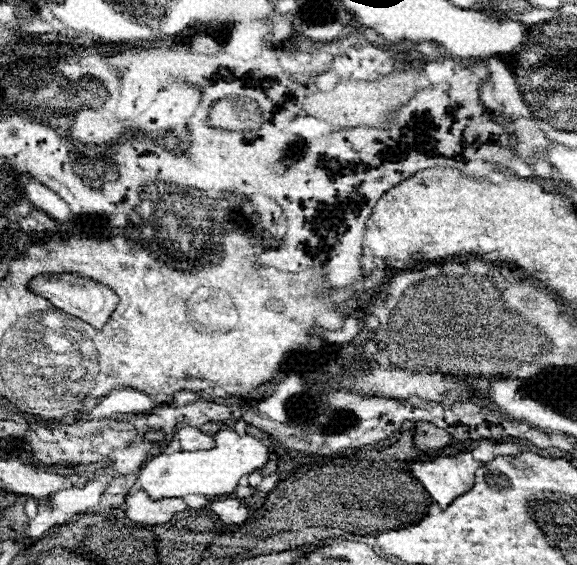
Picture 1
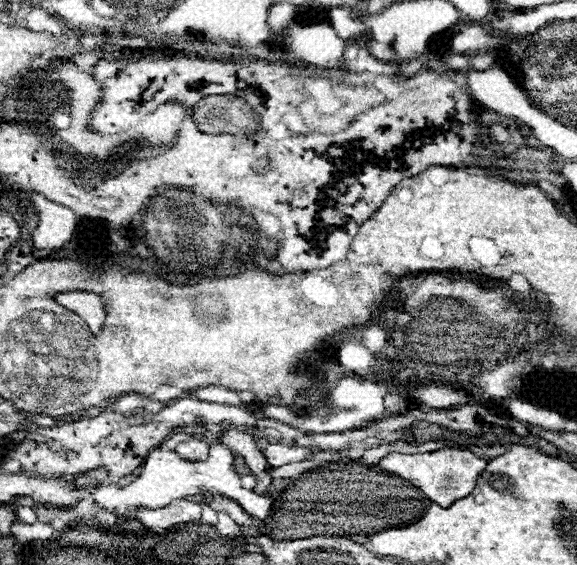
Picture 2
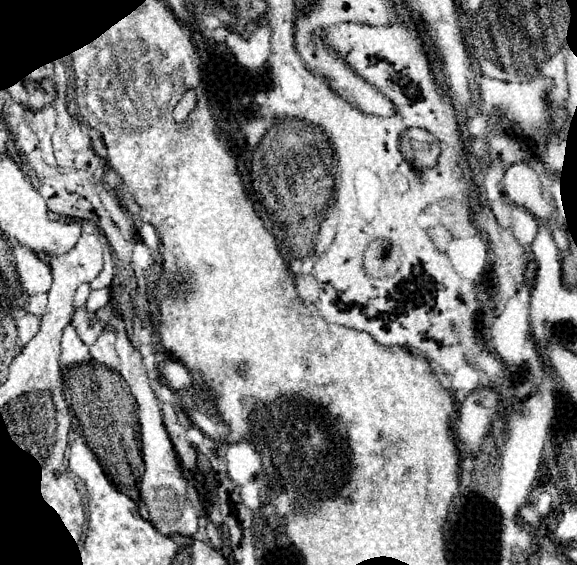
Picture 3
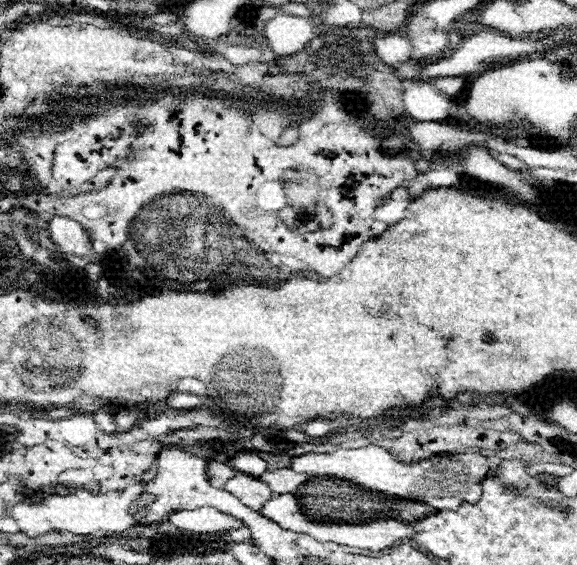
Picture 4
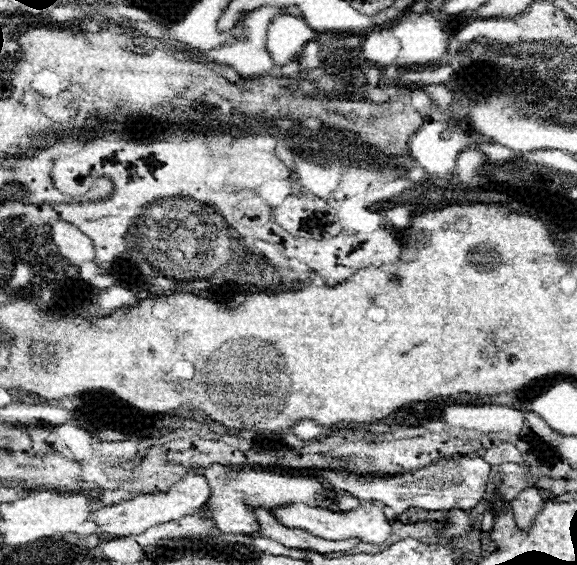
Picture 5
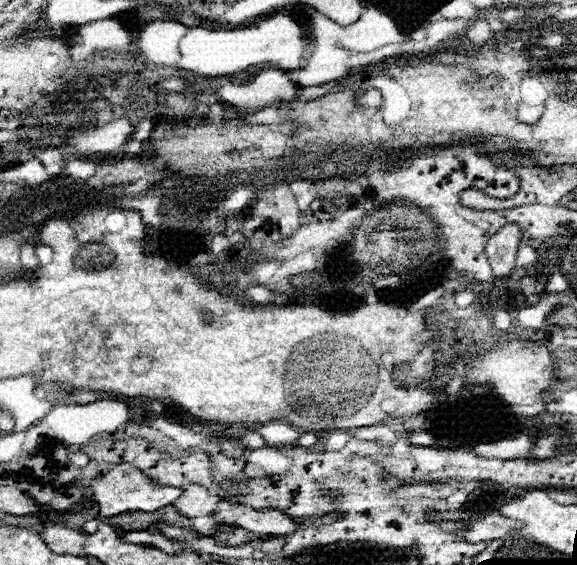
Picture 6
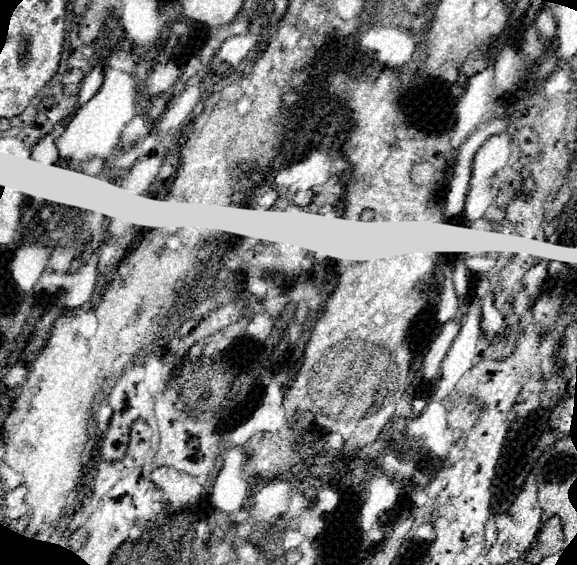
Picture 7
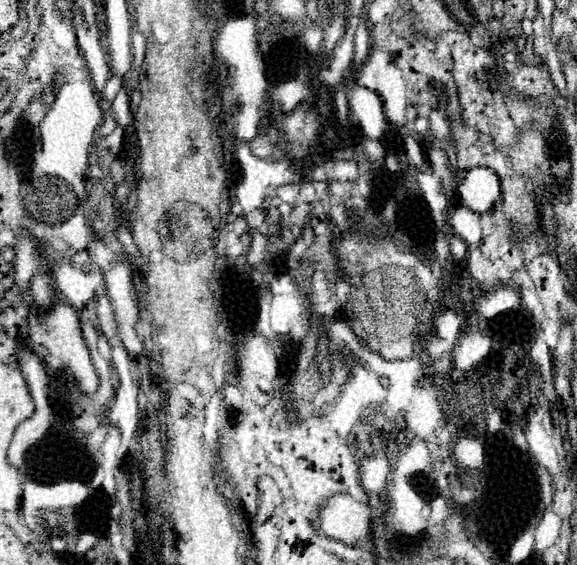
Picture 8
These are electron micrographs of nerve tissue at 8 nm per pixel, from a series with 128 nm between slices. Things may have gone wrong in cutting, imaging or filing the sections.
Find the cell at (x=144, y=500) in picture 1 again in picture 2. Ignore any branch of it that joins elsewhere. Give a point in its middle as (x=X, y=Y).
(x=182, y=511)

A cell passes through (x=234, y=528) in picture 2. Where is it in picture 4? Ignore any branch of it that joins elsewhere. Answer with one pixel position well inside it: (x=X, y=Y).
(x=252, y=559)

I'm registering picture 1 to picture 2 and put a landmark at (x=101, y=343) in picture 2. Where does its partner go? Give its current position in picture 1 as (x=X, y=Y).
(x=101, y=343)

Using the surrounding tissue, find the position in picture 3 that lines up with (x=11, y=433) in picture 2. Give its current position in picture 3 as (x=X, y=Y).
(x=45, y=81)

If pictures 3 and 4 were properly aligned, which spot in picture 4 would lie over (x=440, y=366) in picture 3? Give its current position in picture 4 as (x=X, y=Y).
(x=422, y=173)

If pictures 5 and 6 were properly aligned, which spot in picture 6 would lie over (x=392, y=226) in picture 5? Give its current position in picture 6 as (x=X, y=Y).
(x=184, y=226)

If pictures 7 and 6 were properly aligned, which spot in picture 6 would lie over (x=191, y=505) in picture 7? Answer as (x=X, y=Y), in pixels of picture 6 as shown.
(x=521, y=283)

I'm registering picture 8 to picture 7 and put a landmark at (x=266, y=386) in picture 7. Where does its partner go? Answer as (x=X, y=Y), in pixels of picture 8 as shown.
(x=326, y=359)

